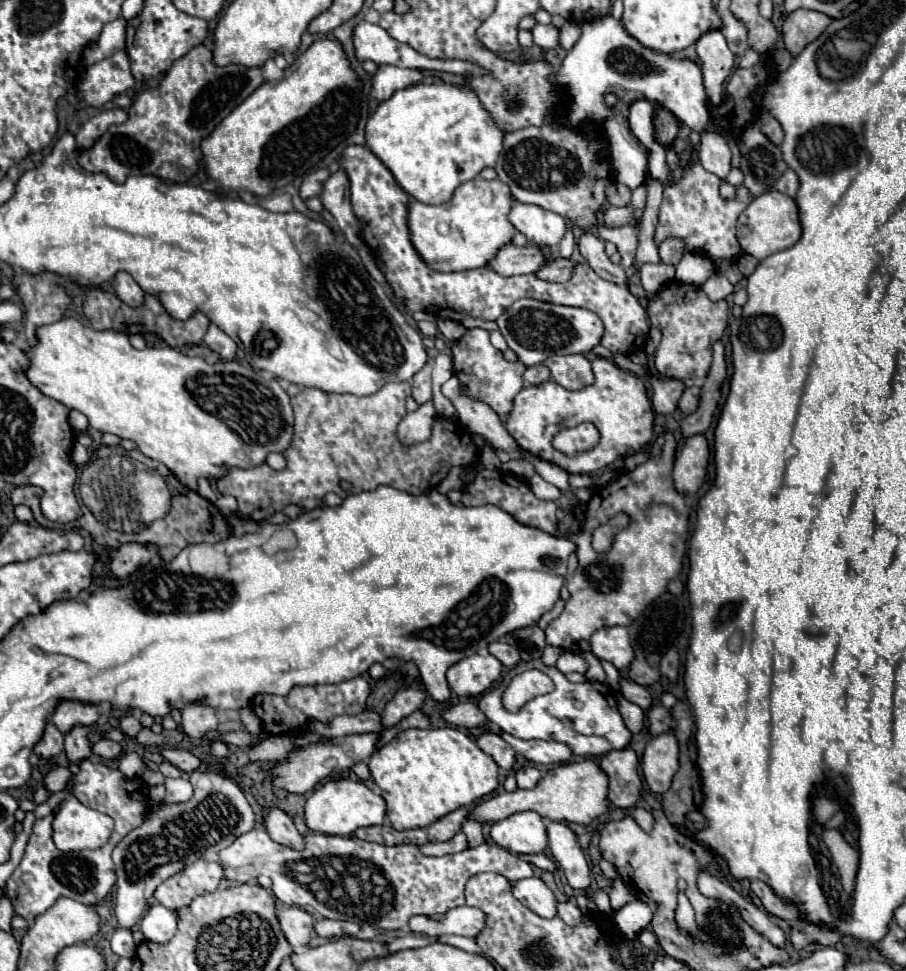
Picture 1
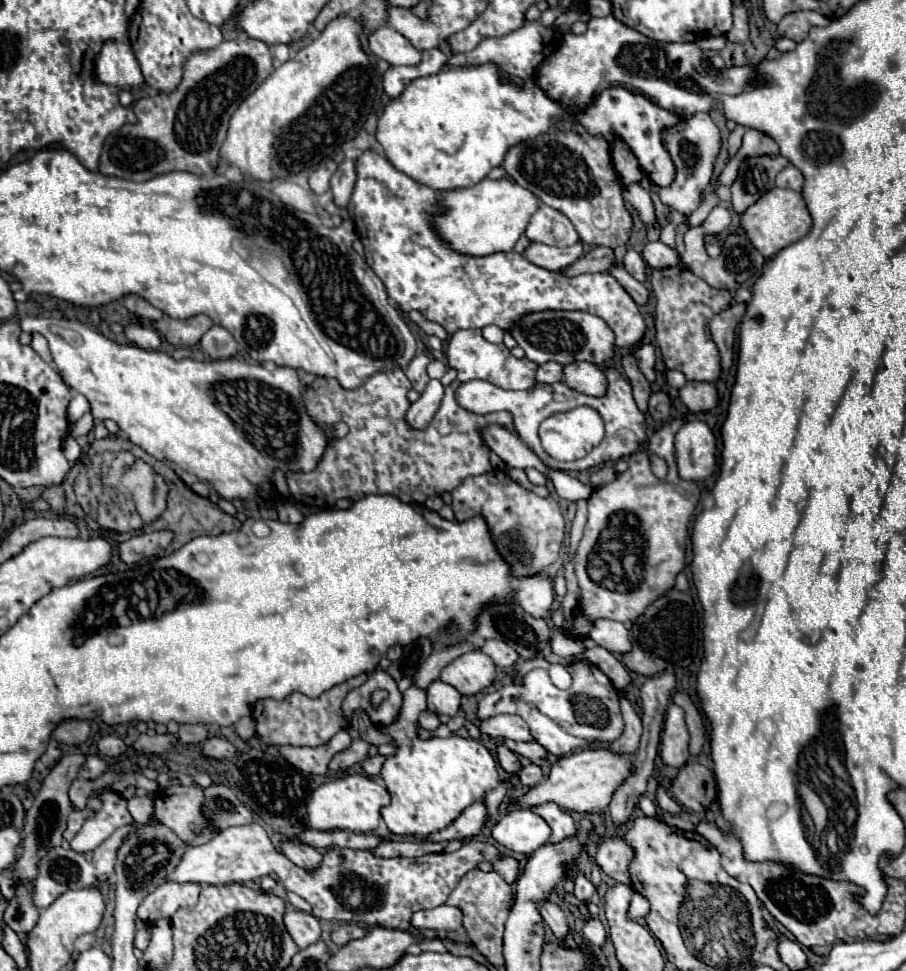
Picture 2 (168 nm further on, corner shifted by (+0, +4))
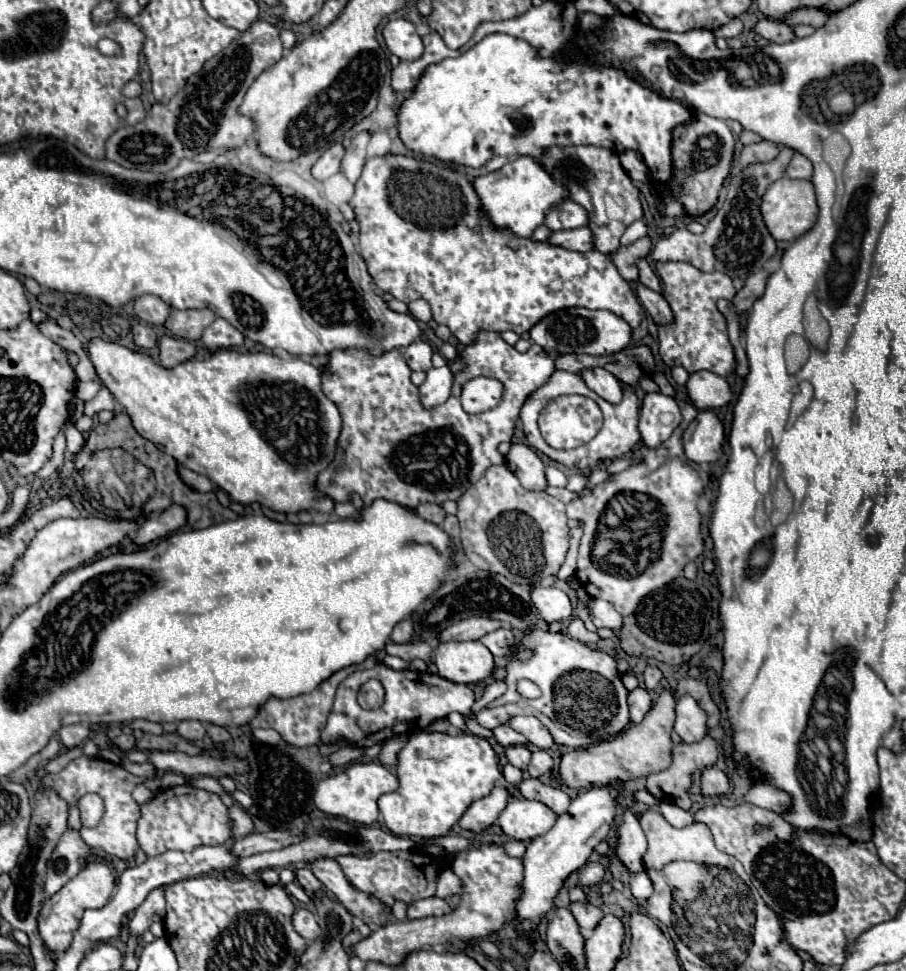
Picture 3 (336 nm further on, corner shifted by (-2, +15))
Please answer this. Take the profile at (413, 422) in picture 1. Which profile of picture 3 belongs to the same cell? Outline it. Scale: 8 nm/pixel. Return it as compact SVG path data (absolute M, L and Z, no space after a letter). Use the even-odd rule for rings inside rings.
M448 366L442 368L430 368L426 382L420 386L420 400L424 408L434 408L438 404L444 404L450 398L452 390L452 378Z

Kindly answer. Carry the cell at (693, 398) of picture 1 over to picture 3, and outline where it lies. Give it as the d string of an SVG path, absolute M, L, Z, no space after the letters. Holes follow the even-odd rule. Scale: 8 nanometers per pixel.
M700 370L690 374L688 378L688 396L698 410L710 410L726 406L732 400L732 390L728 382L708 370Z

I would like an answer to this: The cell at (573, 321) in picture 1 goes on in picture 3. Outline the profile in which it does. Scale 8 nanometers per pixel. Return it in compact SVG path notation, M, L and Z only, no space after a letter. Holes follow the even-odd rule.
M568 308L558 310L542 318L532 330L530 338L542 346L550 356L564 356L564 354L590 354L590 356L608 356L620 352L630 344L632 328L620 316L612 314L610 310L586 310L586 308Z

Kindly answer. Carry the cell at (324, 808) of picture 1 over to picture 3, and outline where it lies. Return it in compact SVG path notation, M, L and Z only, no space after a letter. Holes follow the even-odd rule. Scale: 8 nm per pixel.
M368 762L368 764L352 764L348 766L344 772L336 774L336 776L328 776L324 778L318 786L316 786L316 794L314 794L314 804L330 816L340 816L340 818L348 818L352 822L360 822L360 824L374 824L378 820L378 806L376 800L386 794L386 792L394 792L398 788L398 778L396 774L392 774L386 766L382 766L380 762Z

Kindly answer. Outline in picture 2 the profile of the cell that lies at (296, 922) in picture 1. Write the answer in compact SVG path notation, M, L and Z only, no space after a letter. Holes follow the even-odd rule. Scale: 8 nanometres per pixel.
M288 909L284 913L284 925L300 949L304 949L320 939L320 923L312 913Z

